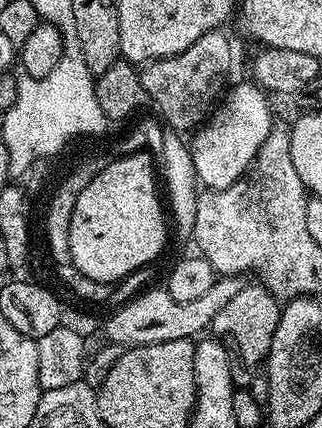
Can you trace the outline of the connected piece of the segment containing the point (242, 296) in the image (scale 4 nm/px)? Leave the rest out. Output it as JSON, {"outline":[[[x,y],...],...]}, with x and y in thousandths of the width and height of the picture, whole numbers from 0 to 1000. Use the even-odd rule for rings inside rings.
{"outline":[[[767,661],[655,748],[652,776],[665,794],[680,797],[686,811],[699,811],[699,829],[711,829],[717,874],[733,902],[780,902],[792,879],[820,860],[835,811],[848,801],[848,773],[860,773],[870,729],[866,696],[832,682],[820,666]]]}

